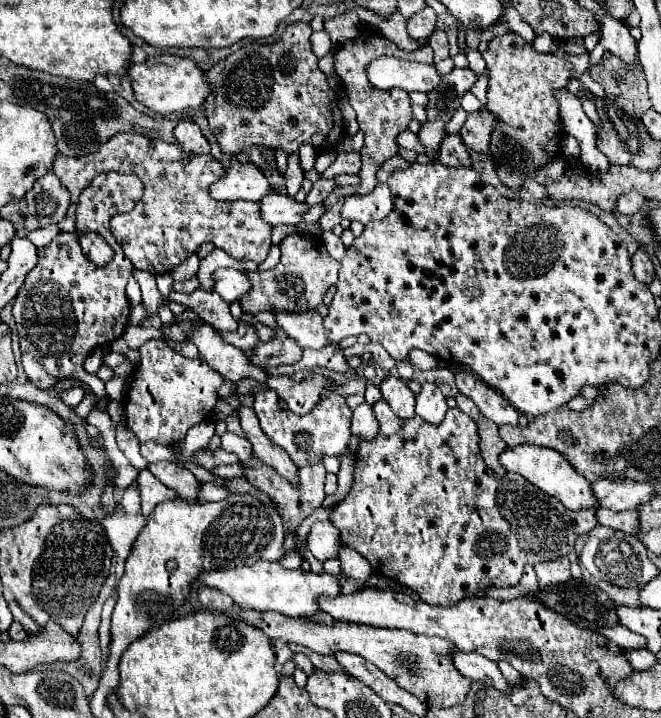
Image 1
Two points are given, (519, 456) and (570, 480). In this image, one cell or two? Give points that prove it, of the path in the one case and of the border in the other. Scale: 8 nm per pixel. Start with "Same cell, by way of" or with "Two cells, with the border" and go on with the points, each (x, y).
Same cell, by way of (545, 472)

